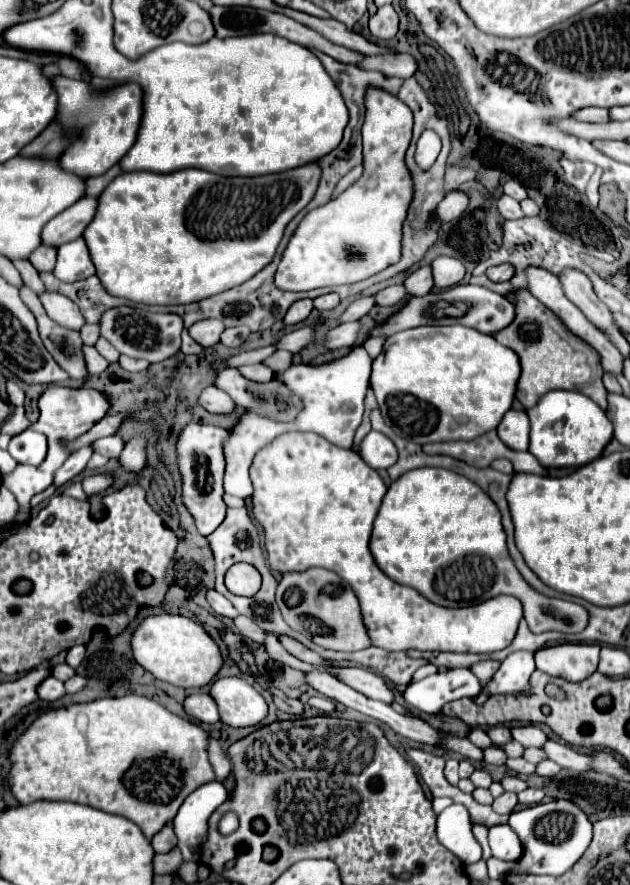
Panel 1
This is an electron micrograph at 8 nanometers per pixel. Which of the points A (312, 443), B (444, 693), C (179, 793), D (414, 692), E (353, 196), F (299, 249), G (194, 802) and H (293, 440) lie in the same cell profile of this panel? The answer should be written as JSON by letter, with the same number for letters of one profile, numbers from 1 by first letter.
{"A":1,"B":2,"C":3,"D":2,"E":4,"F":4,"G":5,"H":1}

